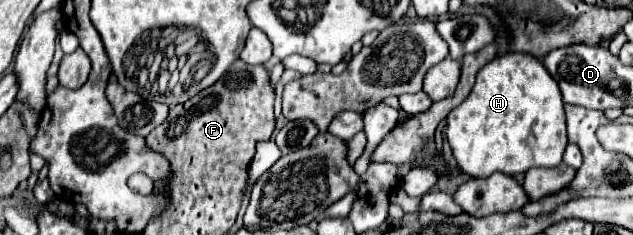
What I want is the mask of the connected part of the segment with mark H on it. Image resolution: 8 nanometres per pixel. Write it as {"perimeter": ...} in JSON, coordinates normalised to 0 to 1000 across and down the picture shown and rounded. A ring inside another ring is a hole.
{"perimeter":[[[803,221],[793,238],[784,238],[755,306],[749,383],[742,391],[742,409],[708,485],[705,579],[724,706],[749,757],[771,757],[780,732],[812,749],[844,706],[856,706],[856,715],[882,706],[888,689],[888,655],[897,613],[888,451],[891,434],[888,434],[885,374],[853,255],[828,221]]]}

